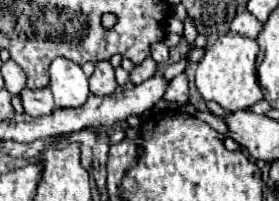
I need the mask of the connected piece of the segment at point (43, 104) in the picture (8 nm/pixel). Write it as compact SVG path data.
M47 87L43 89L23 89L19 93L19 99L23 103L23 109L27 115L31 117L41 117L41 115L49 115L55 105L53 105L53 97L51 97L51 91Z

